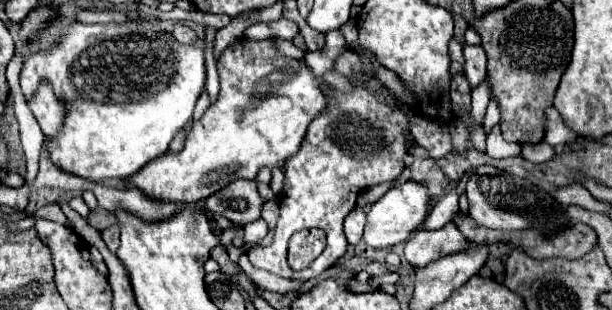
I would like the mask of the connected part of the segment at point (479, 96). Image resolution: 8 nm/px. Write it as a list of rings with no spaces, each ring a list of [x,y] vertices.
[[[489,80],[481,82],[481,86],[473,88],[473,108],[471,114],[475,118],[475,122],[483,124],[483,116],[485,116],[485,108],[489,104]]]

